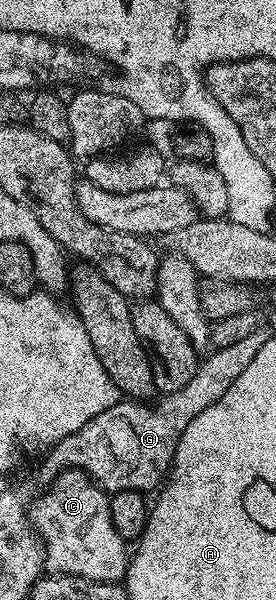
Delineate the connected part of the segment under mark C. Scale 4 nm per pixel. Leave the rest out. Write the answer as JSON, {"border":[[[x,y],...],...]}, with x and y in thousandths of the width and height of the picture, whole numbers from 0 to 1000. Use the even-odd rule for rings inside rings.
{"border":[[[286,782],[221,785],[185,800],[170,817],[149,832],[112,833],[105,847],[120,880],[159,908],[163,947],[210,958],[293,958],[322,968],[435,972],[464,955],[471,912],[428,882],[413,882],[413,868],[399,868],[395,820],[348,810],[337,798]]]}

